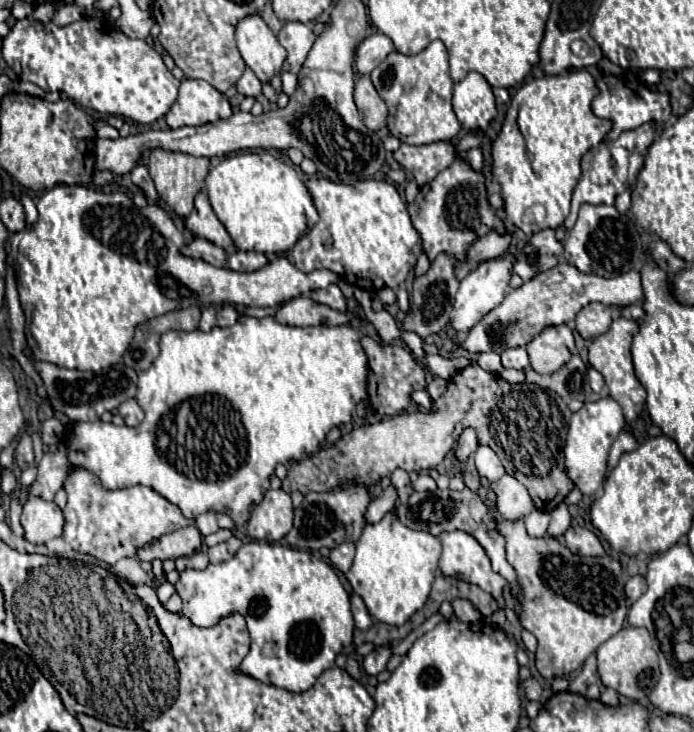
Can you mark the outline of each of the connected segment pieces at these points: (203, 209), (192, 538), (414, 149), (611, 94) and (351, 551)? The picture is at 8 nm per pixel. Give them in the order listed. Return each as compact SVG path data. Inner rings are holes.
M203 190L197 192L197 196L195 196L195 208L189 214L189 218L185 218L185 228L189 228L189 232L193 236L201 236L201 238L221 246L223 250L229 250L233 244L225 226L217 220L217 216L209 204L209 198Z
M185 526L171 534L161 536L159 540L147 544L137 552L139 560L175 560L179 556L191 556L201 548L201 534L197 526Z
M435 142L427 146L401 144L393 152L393 158L399 162L399 166L413 172L419 186L425 186L429 180L433 180L433 176L437 176L455 160L455 154L449 142Z
M603 76L603 78L599 78L597 80L597 88L599 88L599 94L593 98L591 110L593 110L595 116L613 122L613 128L607 134L607 140L615 140L615 138L619 138L621 132L639 128L645 122L651 122L657 128L657 132L661 132L663 126L665 126L665 122L671 118L669 94L663 94L663 92L647 88L647 86L637 86L637 90L633 90L621 78L615 78L615 76Z
M343 542L343 544L339 544L339 546L335 546L335 548L331 550L329 560L331 560L333 566L337 566L341 572L347 572L347 570L351 568L353 556L355 556L355 544L353 544L353 542Z

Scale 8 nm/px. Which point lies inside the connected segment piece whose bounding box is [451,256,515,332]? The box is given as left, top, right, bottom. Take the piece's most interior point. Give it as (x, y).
(482, 290)

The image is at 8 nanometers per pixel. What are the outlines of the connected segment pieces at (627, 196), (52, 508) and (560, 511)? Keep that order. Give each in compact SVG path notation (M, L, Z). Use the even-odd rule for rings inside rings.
M627 188L627 191L623 194L617 194L615 196L615 208L621 212L621 214L627 213L631 206L631 190Z
M31 496L23 506L21 524L25 528L25 540L45 544L63 534L63 512L55 502Z
M559 504L553 512L551 512L551 524L549 524L549 534L551 536L561 536L567 528L571 526L571 514L567 504Z

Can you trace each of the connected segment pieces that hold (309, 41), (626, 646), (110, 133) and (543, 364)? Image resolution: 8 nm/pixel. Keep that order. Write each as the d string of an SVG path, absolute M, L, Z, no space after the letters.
M285 22L285 26L277 34L277 40L287 50L283 70L297 74L301 70L301 64L305 62L307 52L311 50L311 46L315 42L315 34L313 34L311 26L303 24L303 22Z
M635 626L621 628L621 632L611 636L605 644L597 648L597 672L607 688L617 690L631 700L645 702L659 680L659 658L657 652L651 648L649 632Z
M97 120L97 122L95 122L95 128L97 128L97 134L99 134L101 138L109 138L109 140L117 140L117 138L119 138L119 132L117 132L115 128L111 128L109 124L105 124L103 120Z
M551 326L545 328L537 338L527 344L527 354L531 368L539 374L553 374L557 368L569 362L577 352L573 332L569 326Z

